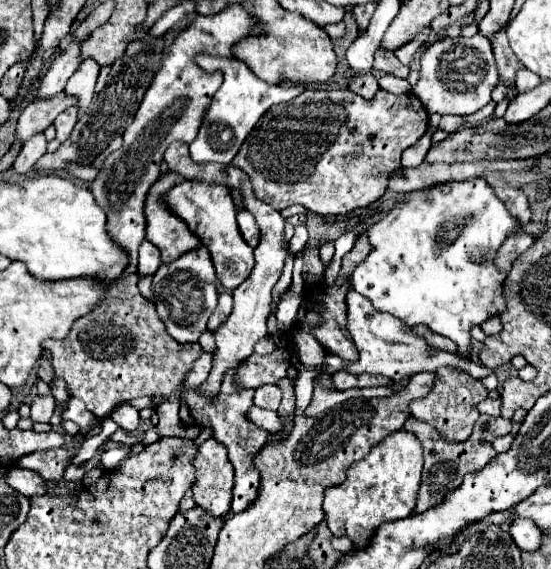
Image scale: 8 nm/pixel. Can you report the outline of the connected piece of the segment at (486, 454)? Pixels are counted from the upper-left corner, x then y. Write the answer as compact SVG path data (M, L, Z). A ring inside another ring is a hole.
M479 415L477 423L473 427L473 435L465 443L445 443L445 439L441 439L441 435L437 435L437 429L433 429L433 427L429 427L429 423L413 419L413 417L409 417L405 421L403 429L417 435L417 439L421 441L421 445L425 449L423 481L421 481L421 489L419 489L417 507L413 509L413 513L423 513L429 507L441 503L441 499L445 499L447 491L457 489L467 473L475 473L475 471L483 469L497 455L495 449L491 447L491 443L493 443L493 439L511 433L511 421L505 421L503 417Z

